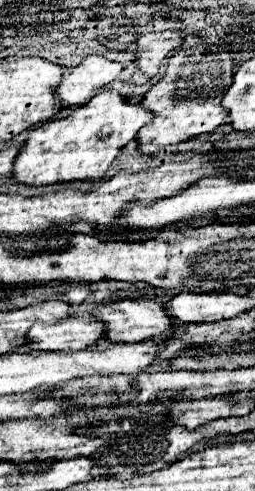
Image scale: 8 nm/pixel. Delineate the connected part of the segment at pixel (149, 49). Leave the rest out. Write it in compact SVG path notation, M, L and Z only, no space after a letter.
M162 31L162 33L146 33L138 37L138 59L136 65L148 77L156 77L160 73L160 65L166 57L170 57L176 49L182 47L186 35L182 31Z

